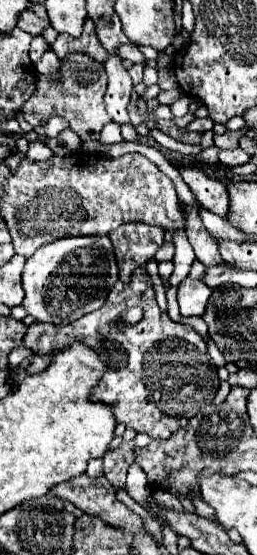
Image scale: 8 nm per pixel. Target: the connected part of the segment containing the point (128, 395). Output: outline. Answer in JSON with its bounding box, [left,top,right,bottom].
[24,270,220,438]

